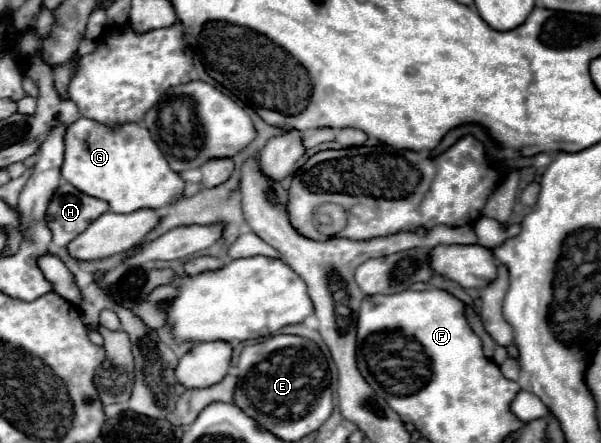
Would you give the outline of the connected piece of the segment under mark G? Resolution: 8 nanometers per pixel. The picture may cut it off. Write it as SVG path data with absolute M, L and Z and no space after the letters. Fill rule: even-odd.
M80 117L66 129L64 143L62 177L72 185L100 183L100 199L108 201L110 209L116 213L132 213L144 207L160 209L184 191L182 177L168 167L168 161L148 135L148 129L140 123L112 129ZM104 183L108 183L108 187L104 187Z

